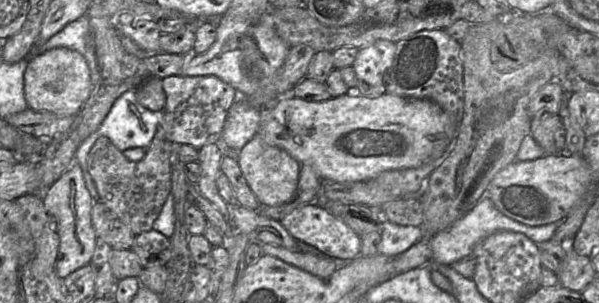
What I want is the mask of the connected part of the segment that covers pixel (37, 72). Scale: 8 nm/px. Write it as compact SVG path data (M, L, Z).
M54 48L32 55L24 72L24 97L29 109L38 112L76 115L92 91L90 69L85 57L79 52Z

